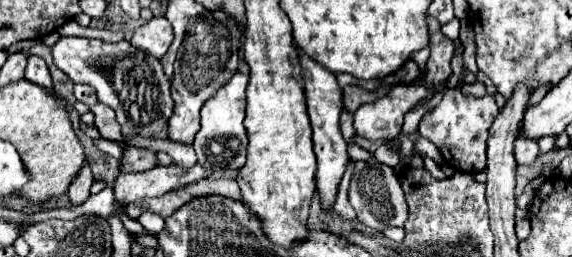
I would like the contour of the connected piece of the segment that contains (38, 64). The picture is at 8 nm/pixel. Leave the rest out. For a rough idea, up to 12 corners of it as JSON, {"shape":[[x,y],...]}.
{"shape":[[29,56],[25,80],[53,92],[45,60]]}

